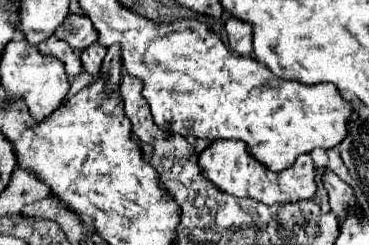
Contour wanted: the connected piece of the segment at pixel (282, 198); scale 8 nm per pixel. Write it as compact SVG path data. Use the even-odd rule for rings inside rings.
M215 140L205 152L199 156L201 170L207 172L207 180L213 182L219 190L233 194L233 196L247 196L259 200L263 204L277 204L277 202L297 202L307 200L315 194L315 164L309 154L303 154L295 160L295 164L281 172L271 172L267 166L251 158L247 154L245 142L239 140Z

